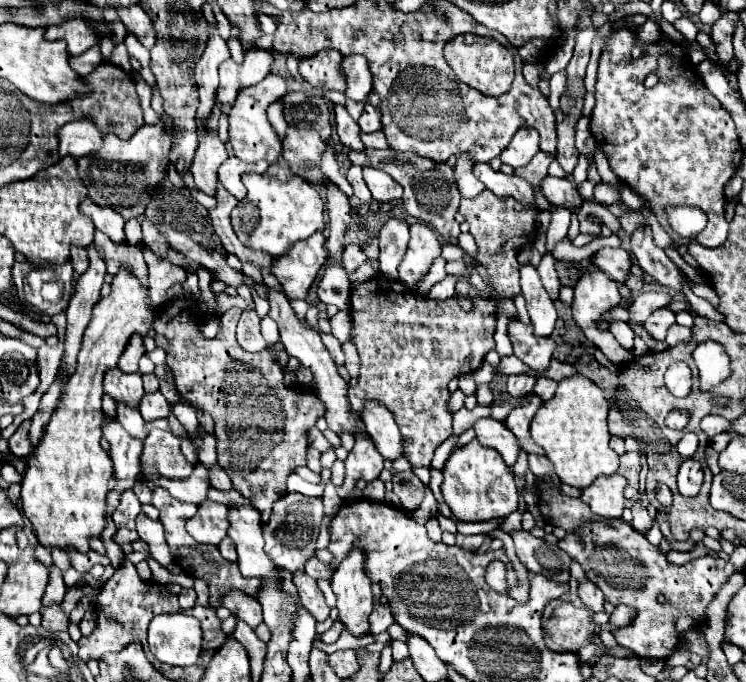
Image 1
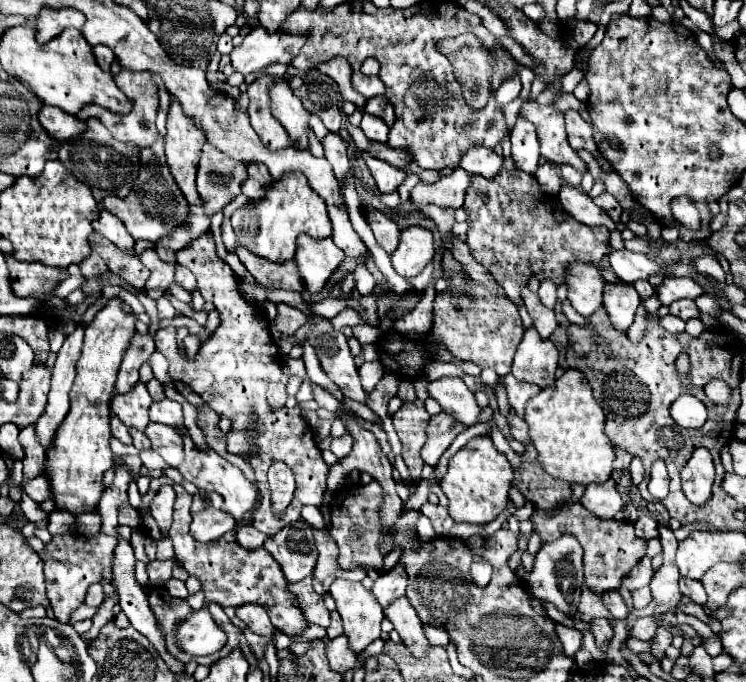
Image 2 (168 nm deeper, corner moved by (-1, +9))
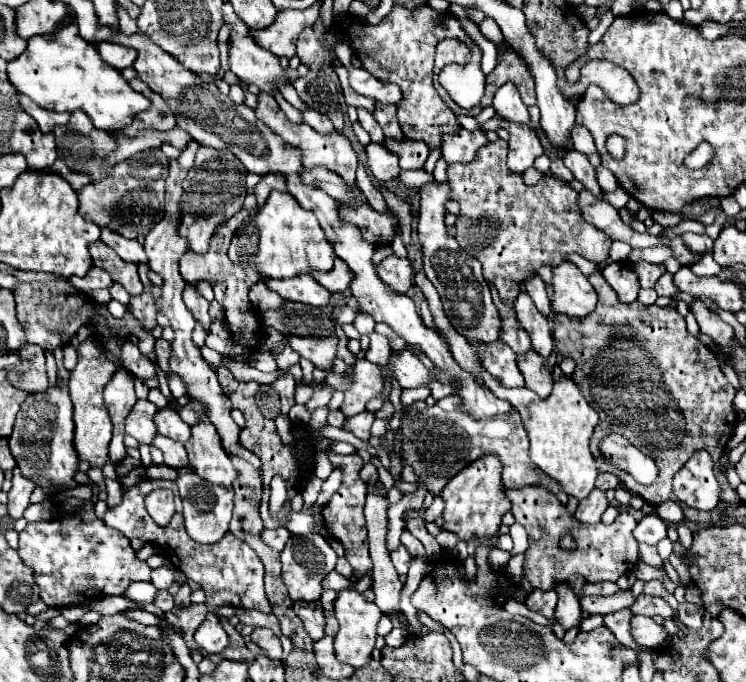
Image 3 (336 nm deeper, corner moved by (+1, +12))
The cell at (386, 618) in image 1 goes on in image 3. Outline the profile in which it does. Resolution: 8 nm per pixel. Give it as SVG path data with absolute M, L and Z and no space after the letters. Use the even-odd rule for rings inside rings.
M400 546L398 550L394 550L392 554L392 562L394 562L394 568L396 568L396 572L400 574L400 576L406 576L408 574L408 564L410 564L410 554L406 552L406 548L404 546Z

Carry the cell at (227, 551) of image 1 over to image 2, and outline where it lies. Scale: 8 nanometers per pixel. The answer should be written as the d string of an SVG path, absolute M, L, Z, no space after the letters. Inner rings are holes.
M240 527L238 529L238 543L244 547L244 549L258 549L266 543L268 535L266 533L260 533L256 527Z

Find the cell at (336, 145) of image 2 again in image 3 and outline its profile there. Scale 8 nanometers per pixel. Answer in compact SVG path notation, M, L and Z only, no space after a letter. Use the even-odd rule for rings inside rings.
M306 110L302 116L304 116L304 122L308 122L318 134L332 134L332 132L336 132L332 122L330 122L330 118L320 114L320 112L316 112L316 110Z

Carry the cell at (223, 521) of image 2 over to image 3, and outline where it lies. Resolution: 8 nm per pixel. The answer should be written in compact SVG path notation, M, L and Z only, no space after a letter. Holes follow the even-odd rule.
M194 472L180 474L176 484L180 490L180 498L184 502L184 518L186 518L188 536L198 544L216 544L218 540L222 540L222 536L228 532L228 524L232 518L234 492L228 492L226 488L216 488L200 480L200 476L196 476Z

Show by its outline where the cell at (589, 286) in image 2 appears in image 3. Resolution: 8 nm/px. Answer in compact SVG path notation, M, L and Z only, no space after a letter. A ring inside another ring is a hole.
M564 262L556 266L552 272L554 272L554 280L552 280L554 312L576 318L584 318L590 312L594 312L598 294L592 288L592 284L588 284L588 278L580 272L576 264Z

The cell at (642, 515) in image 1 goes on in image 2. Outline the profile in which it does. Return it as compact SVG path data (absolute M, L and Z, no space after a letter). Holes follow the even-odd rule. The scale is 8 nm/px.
M646 513L638 517L638 521L634 523L634 531L636 531L638 537L642 537L642 539L646 539L646 541L648 541L648 539L654 539L654 537L660 537L656 517L646 515Z

